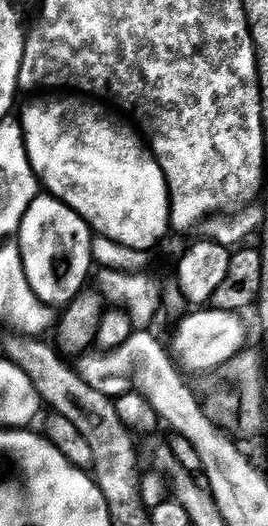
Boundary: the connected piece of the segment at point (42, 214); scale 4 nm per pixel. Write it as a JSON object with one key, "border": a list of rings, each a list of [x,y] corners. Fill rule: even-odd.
{"border":[[[52,196],[33,199],[33,203],[25,209],[17,239],[21,245],[25,275],[41,302],[54,308],[64,308],[86,289],[89,269],[95,266],[94,237],[89,223],[83,221],[66,202]]]}

